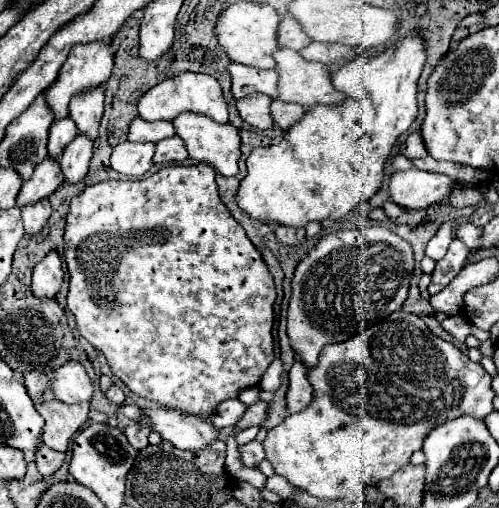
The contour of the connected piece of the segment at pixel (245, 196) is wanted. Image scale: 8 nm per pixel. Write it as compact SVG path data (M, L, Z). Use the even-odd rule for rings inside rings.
M412 33L410 37L402 39L398 45L386 49L382 55L378 57L364 57L360 55L358 59L354 59L352 63L346 63L340 71L336 71L332 75L332 83L336 85L338 91L346 93L348 95L348 101L344 101L342 105L318 105L318 107L312 107L304 113L304 117L294 123L294 127L290 127L286 131L286 135L282 137L280 143L276 145L268 145L268 147L260 147L260 149L254 149L250 153L250 157L246 159L246 167L248 167L248 173L244 177L244 181L240 183L240 189L236 193L236 201L238 205L256 221L260 223L268 223L268 225L284 225L284 227L294 227L294 229L300 229L300 227L306 227L310 221L324 221L324 219L342 219L346 217L348 213L352 213L362 199L372 199L380 187L382 187L382 181L384 181L384 165L386 161L390 159L390 153L392 153L392 147L394 143L408 131L408 127L412 125L412 121L416 119L418 115L418 105L416 105L416 83L418 83L418 77L420 77L420 71L422 71L422 65L424 65L424 43L420 39L418 33Z

